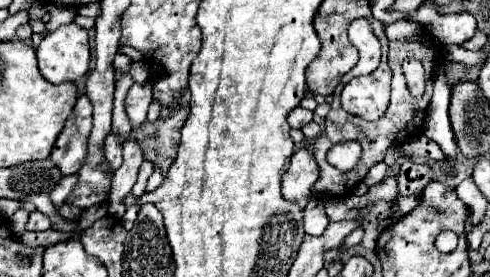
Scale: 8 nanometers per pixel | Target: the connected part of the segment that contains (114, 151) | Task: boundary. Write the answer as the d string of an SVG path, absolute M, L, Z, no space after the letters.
M109 134L105 138L103 152L105 152L105 160L107 160L111 172L115 172L121 166L121 144L119 144L119 140L117 140L115 134Z

